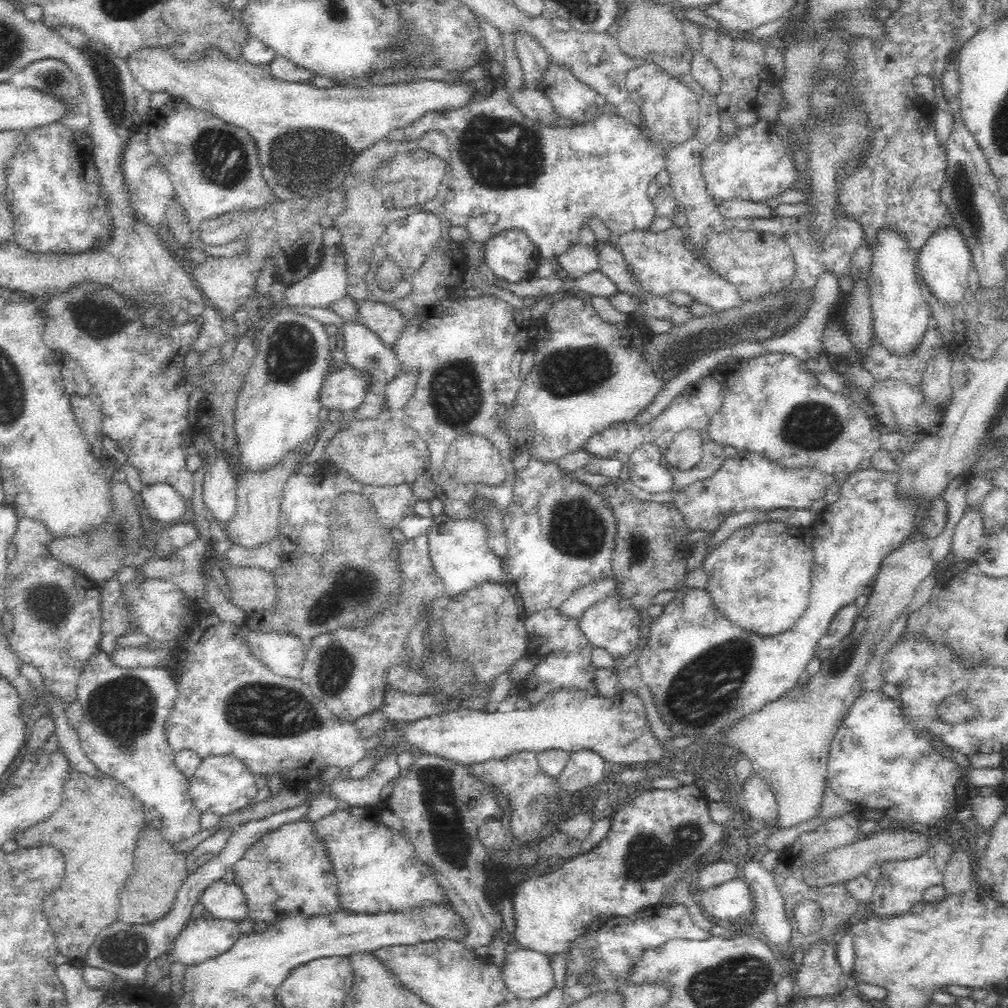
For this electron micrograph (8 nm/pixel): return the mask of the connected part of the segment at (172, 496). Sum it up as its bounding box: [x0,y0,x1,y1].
[142,482,190,525]

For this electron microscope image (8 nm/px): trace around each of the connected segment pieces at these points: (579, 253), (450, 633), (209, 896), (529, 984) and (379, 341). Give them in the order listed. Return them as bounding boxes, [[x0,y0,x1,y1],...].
[[557,241,599,277],[443,581,529,688],[200,879,248,921],[502,948,555,1002],[341,321,401,391]]

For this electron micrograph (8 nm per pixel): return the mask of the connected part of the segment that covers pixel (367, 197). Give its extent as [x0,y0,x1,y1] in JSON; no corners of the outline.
[336,131,451,303]

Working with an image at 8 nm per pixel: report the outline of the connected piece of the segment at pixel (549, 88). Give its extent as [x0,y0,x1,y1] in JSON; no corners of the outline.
[541,64,605,124]

